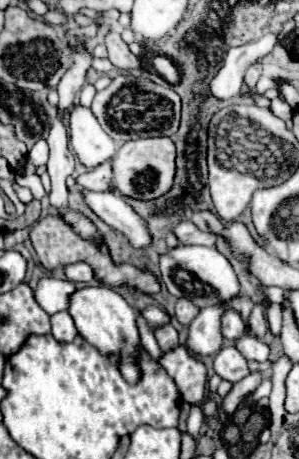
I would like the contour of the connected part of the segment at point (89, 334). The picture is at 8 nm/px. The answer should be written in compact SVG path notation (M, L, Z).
M97 285L97 287L79 287L69 295L69 315L75 321L75 327L83 339L93 343L101 353L113 353L121 351L123 361L121 361L121 373L123 377L133 383L139 377L139 369L133 363L133 357L137 357L137 347L139 347L139 333L135 325L135 315L137 311L127 305L127 301L107 285Z

